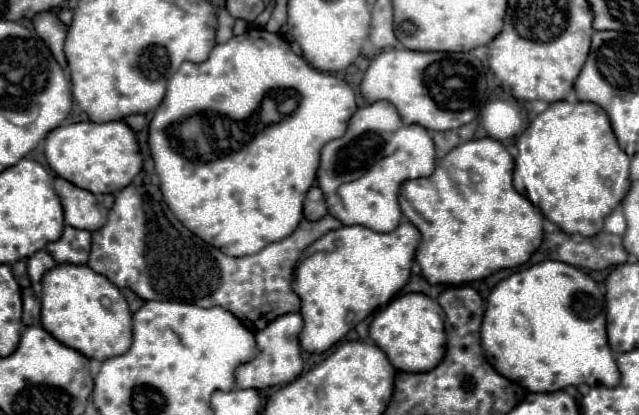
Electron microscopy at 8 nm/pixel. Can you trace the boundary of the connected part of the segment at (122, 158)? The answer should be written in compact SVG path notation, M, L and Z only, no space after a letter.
M125 121L61 125L45 137L45 159L59 177L95 195L121 191L143 167L135 133Z

